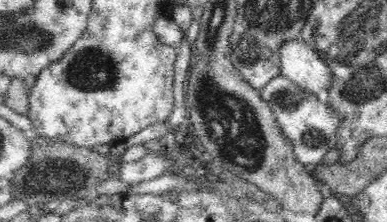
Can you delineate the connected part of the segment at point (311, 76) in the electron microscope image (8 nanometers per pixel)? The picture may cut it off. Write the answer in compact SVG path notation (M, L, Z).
M303 38L291 39L280 50L281 74L304 90L323 95L330 85L330 68Z

